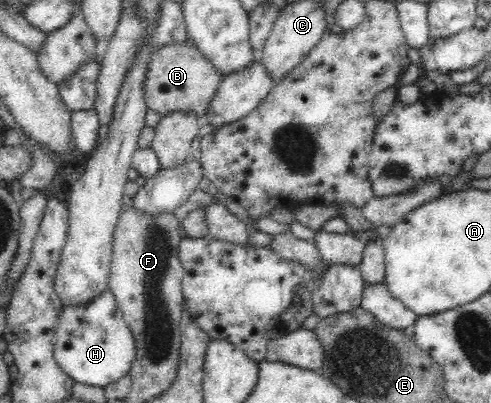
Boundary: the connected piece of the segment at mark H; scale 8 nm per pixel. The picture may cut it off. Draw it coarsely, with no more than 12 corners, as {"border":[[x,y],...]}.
{"border":[[109,290],[62,307],[53,355],[75,382],[128,373],[134,337]]}

